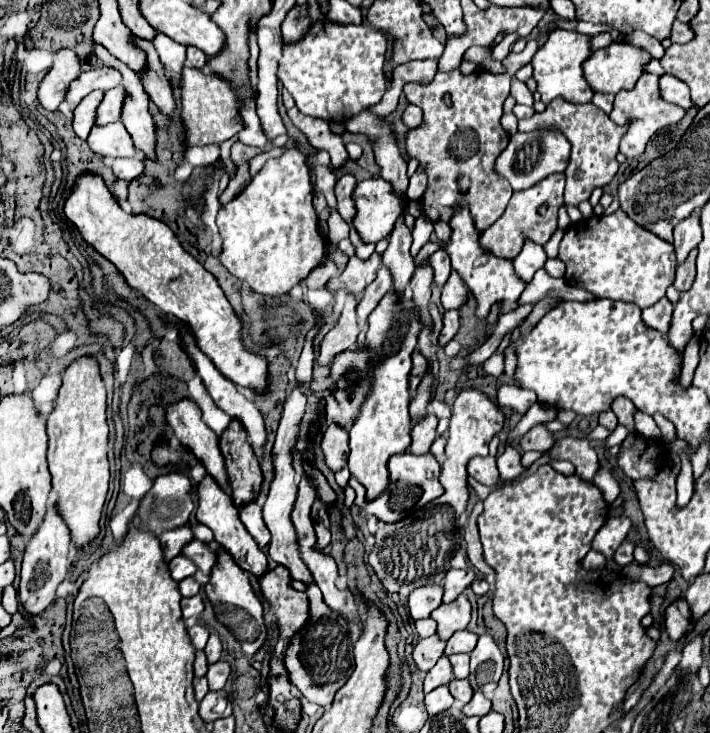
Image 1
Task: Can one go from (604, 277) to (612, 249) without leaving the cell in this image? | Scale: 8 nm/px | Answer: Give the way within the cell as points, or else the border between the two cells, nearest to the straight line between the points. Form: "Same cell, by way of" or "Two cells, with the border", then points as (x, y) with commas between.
Same cell, by way of (608, 263)

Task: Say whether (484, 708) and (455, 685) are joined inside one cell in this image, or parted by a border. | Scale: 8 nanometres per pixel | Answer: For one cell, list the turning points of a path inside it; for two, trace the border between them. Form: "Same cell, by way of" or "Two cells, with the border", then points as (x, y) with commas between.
Two cells, with the border (462, 706), (470, 702), (473, 696), (473, 691)

